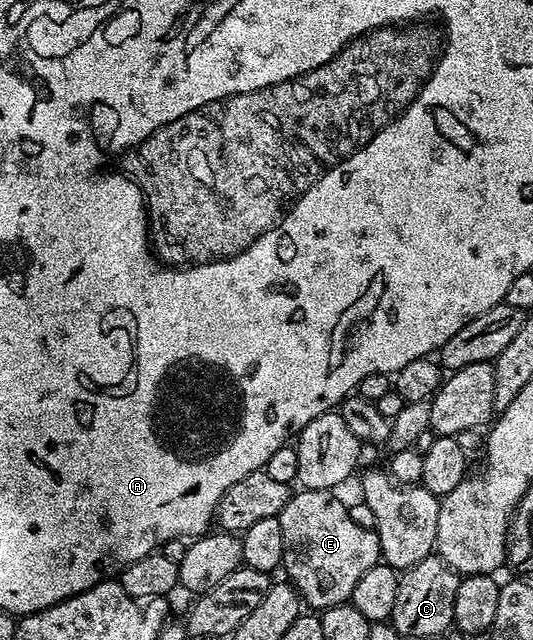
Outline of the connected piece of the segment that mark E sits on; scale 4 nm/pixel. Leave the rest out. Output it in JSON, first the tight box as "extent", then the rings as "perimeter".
{"extent":[277,490,381,610],"perimeter":[[[297,490],[290,495],[287,506],[277,515],[279,526],[283,526],[283,572],[286,572],[288,583],[297,590],[297,595],[301,597],[310,609],[324,610],[343,604],[353,599],[355,585],[359,583],[359,578],[371,570],[381,560],[381,547],[376,531],[372,528],[364,528],[351,518],[348,513],[346,501],[341,501],[337,494],[326,490]]]}

